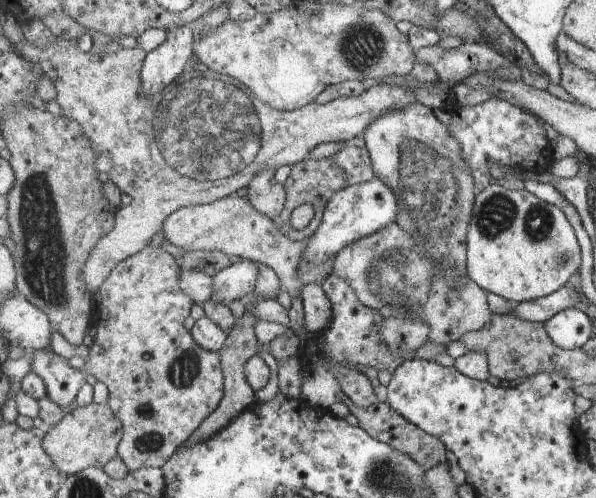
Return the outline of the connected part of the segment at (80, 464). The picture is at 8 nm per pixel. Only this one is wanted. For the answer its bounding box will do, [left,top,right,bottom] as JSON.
[43,403,124,476]

